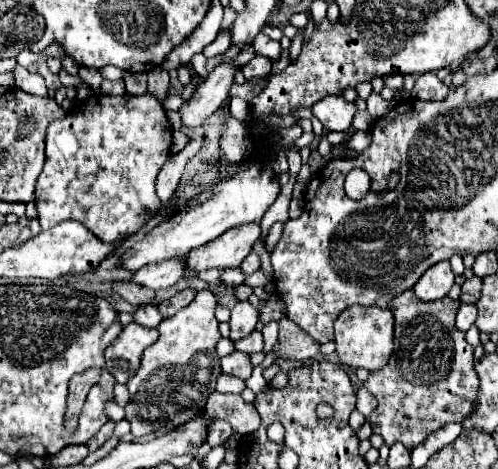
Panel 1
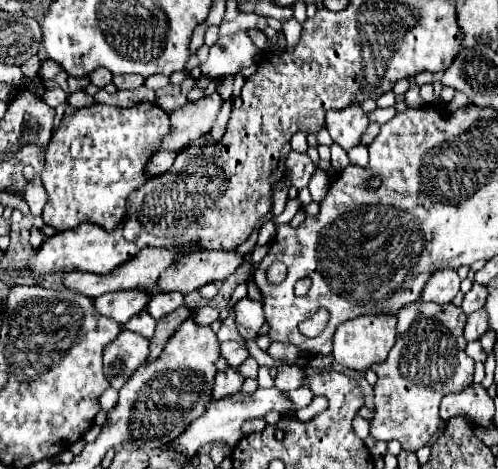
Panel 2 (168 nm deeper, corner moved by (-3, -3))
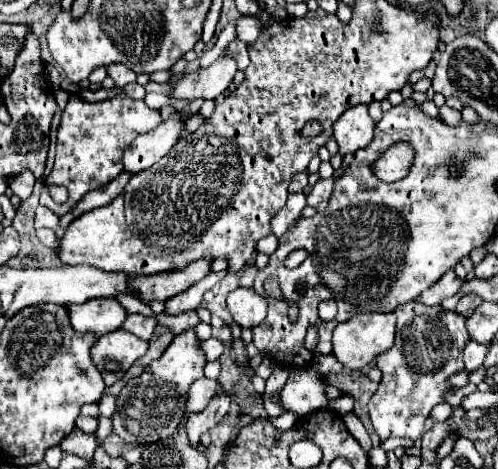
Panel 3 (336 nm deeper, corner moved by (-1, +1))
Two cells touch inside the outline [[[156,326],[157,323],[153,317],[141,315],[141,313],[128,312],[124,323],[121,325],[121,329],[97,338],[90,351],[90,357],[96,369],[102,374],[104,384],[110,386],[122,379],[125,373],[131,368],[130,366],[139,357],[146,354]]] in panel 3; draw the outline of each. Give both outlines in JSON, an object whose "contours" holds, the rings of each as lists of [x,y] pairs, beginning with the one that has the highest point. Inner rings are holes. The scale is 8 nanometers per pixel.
{"contours":[[[[127,313],[121,328],[128,333],[133,333],[143,341],[150,342],[157,323],[153,317],[141,313]]],[[[124,329],[107,333],[94,342],[90,357],[107,386],[124,377],[135,361],[146,354],[149,342]]]]}

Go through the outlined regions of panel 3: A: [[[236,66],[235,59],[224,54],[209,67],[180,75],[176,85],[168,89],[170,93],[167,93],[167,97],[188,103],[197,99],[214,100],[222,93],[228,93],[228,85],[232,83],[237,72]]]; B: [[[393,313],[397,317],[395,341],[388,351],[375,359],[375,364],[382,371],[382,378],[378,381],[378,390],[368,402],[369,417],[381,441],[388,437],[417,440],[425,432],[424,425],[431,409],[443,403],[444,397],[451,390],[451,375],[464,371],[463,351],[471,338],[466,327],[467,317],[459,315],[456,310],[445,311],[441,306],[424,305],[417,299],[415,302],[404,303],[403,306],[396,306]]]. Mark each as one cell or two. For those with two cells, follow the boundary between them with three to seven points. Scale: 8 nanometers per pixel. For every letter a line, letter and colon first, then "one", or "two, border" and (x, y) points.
A: one
B: one

